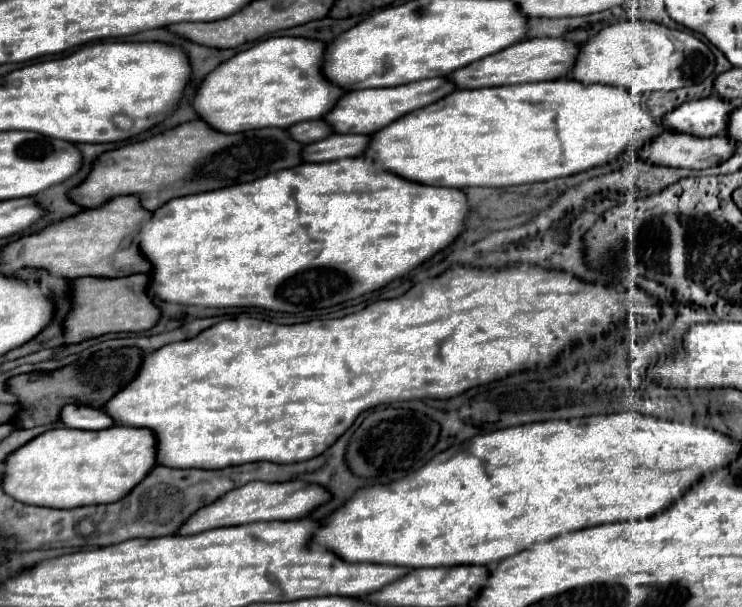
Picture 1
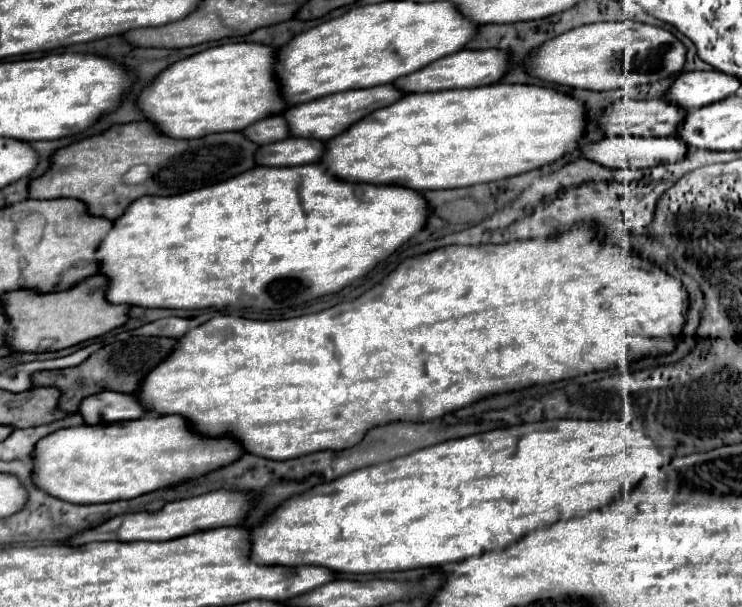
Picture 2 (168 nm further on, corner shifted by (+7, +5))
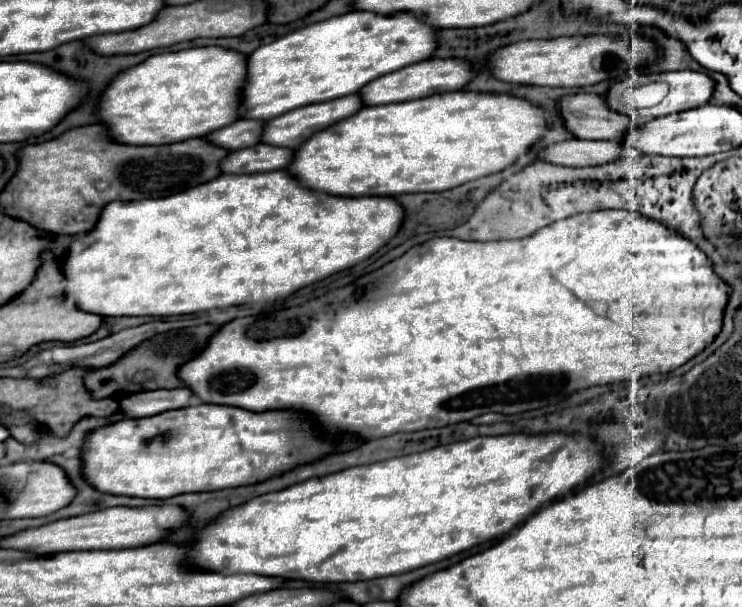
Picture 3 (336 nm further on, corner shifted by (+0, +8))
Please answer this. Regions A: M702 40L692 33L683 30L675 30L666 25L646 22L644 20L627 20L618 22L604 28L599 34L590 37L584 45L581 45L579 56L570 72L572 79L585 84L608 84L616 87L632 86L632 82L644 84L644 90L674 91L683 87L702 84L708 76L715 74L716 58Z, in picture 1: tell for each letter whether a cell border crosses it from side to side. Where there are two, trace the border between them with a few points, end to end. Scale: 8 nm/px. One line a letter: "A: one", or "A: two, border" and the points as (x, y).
A: one

